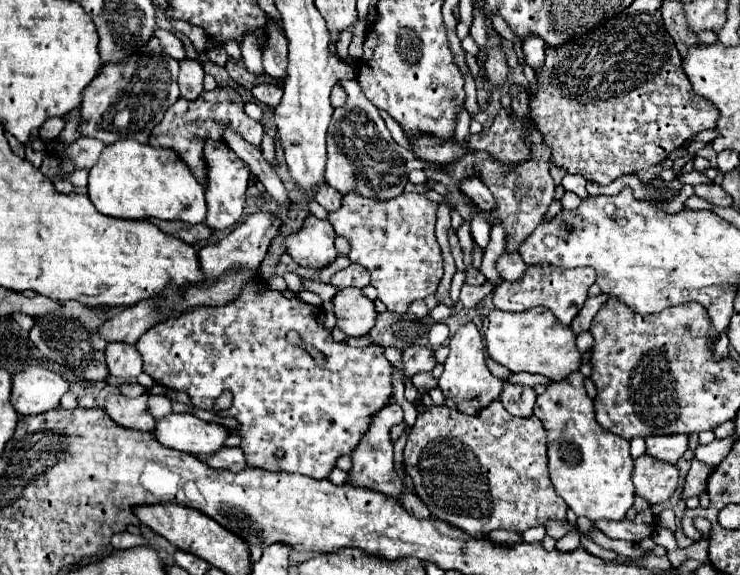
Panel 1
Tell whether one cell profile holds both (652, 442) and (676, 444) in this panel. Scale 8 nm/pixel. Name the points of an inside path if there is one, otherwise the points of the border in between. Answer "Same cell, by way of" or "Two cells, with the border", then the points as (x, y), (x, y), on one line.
Same cell, by way of (664, 442)

